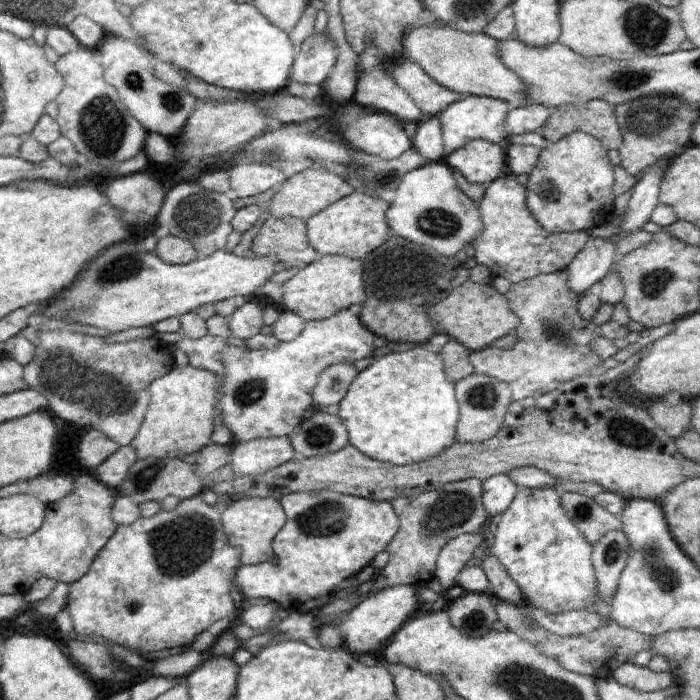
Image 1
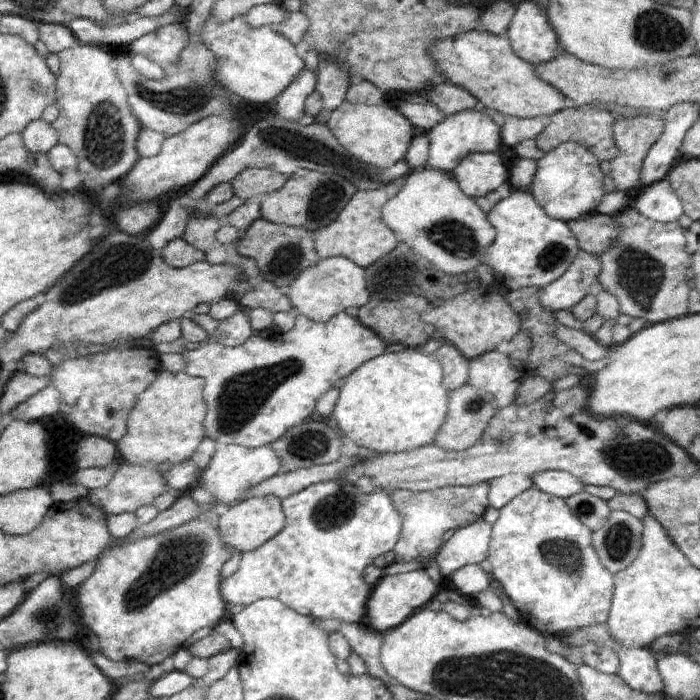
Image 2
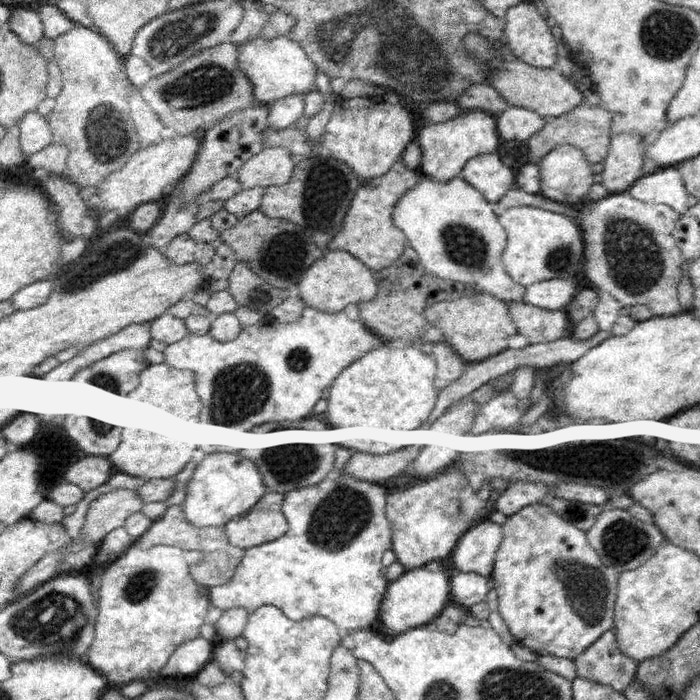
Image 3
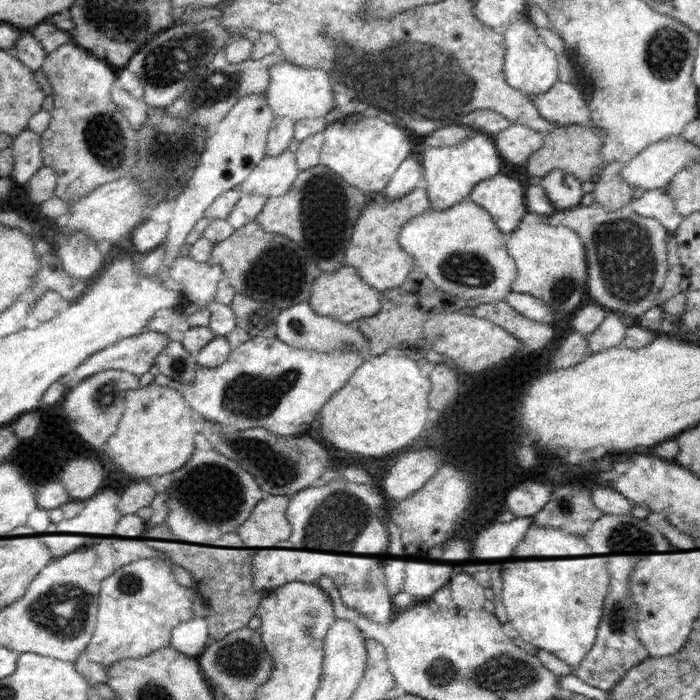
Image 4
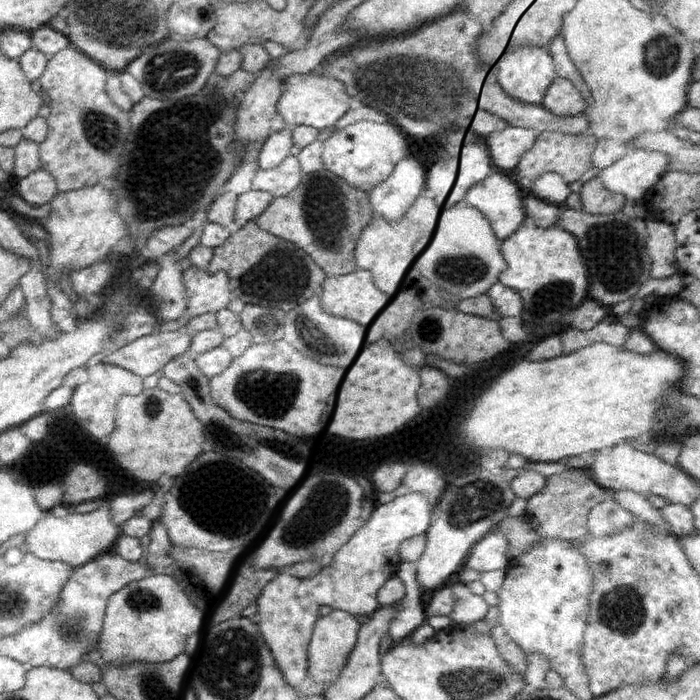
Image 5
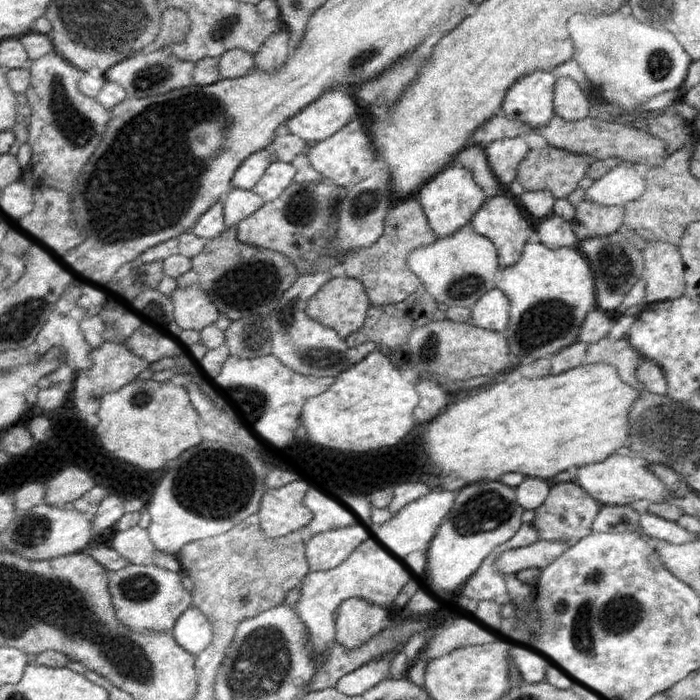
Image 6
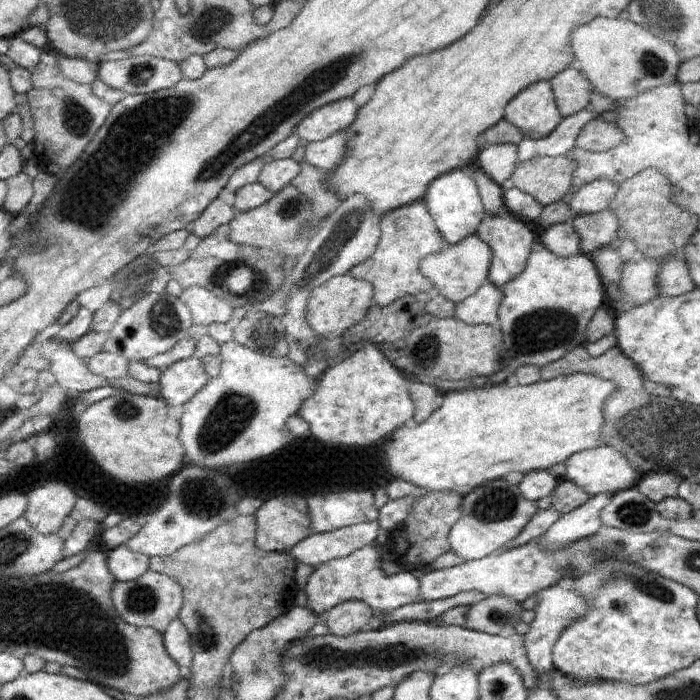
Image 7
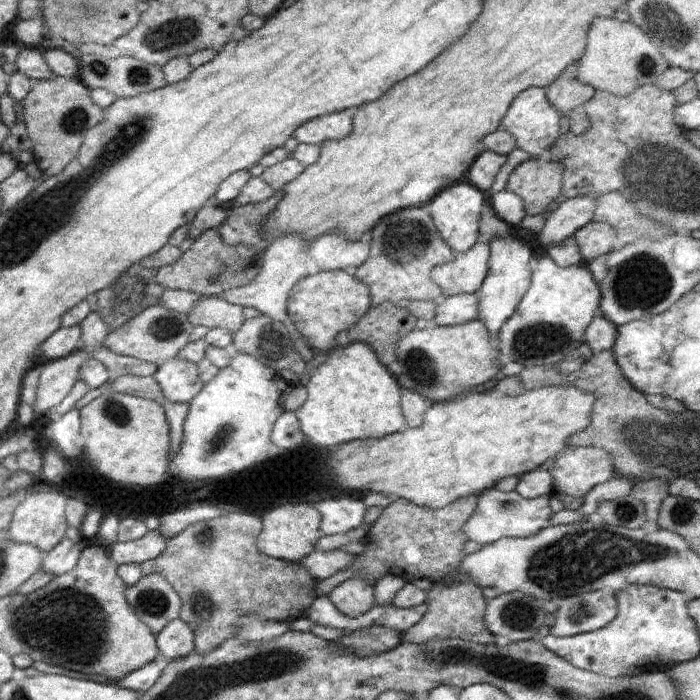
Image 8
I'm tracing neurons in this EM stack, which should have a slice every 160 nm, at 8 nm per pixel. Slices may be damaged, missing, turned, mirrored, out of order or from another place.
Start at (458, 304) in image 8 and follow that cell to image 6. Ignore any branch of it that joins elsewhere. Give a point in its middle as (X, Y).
(491, 313)

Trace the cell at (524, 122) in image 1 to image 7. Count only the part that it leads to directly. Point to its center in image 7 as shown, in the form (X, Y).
(498, 162)

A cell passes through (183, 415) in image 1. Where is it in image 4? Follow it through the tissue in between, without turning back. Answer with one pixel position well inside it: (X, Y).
(157, 436)

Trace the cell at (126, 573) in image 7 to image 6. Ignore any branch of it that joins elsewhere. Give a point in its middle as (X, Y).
(133, 544)

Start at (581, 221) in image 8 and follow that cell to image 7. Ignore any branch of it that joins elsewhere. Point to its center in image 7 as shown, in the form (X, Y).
(594, 198)

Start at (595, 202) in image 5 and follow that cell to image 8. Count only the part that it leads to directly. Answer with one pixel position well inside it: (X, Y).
(595, 239)

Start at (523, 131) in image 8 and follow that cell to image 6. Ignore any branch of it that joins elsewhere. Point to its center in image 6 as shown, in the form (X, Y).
(530, 102)

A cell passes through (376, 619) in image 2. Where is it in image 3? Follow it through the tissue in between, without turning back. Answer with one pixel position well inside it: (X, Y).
(419, 597)

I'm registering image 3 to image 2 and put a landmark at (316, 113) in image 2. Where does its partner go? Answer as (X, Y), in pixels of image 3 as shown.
(317, 106)

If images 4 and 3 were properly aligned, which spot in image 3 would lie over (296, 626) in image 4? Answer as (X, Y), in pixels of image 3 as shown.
(295, 640)

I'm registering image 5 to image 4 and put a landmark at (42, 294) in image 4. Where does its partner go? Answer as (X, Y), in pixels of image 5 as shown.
(46, 293)

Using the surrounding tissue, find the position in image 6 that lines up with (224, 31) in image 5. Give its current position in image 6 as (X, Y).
(216, 32)

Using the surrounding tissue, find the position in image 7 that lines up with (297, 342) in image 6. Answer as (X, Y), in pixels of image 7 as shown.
(304, 334)

